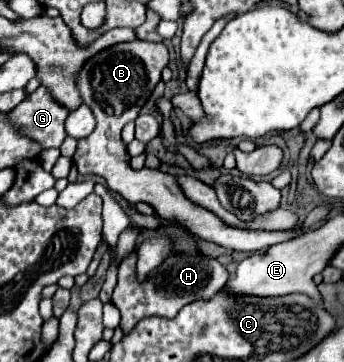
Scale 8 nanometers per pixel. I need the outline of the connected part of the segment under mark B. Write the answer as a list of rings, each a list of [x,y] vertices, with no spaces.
[[[128,41],[118,43],[116,47],[110,47],[108,51],[100,51],[100,55],[92,57],[84,69],[78,75],[78,87],[82,91],[84,103],[92,109],[96,117],[96,129],[78,141],[74,163],[78,167],[78,173],[90,173],[100,175],[106,179],[108,189],[120,193],[130,203],[148,203],[154,207],[156,215],[160,219],[172,219],[176,225],[182,225],[186,231],[190,231],[196,237],[202,237],[206,241],[218,243],[232,251],[260,251],[268,249],[276,243],[290,241],[298,235],[302,235],[302,229],[294,231],[256,231],[256,229],[240,229],[230,227],[222,219],[218,219],[212,211],[192,203],[180,189],[178,181],[172,175],[160,173],[156,169],[140,169],[134,171],[130,167],[130,155],[126,151],[126,145],[122,143],[120,131],[128,121],[134,121],[138,117],[140,107],[150,97],[152,89],[160,81],[162,69],[168,65],[168,47],[162,43],[150,43],[150,41]]]

